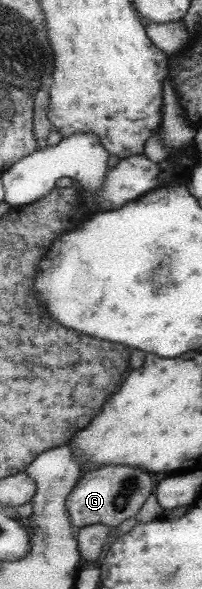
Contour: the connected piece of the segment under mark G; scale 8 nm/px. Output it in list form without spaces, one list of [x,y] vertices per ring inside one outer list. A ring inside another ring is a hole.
[[[104,465],[96,471],[82,475],[71,495],[67,497],[67,517],[70,517],[74,527],[102,524],[116,533],[116,527],[124,519],[136,515],[150,493],[152,493],[152,479],[144,471],[126,465]]]

